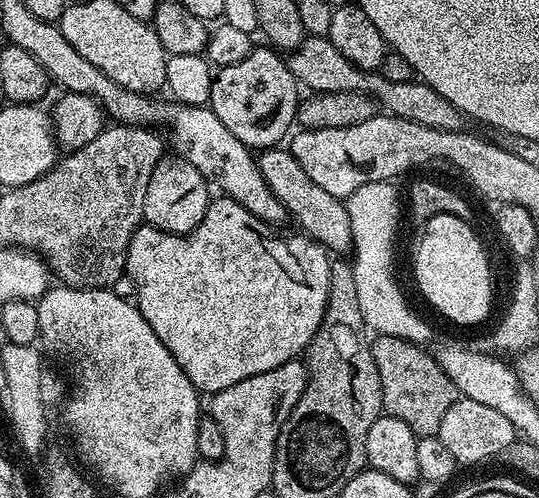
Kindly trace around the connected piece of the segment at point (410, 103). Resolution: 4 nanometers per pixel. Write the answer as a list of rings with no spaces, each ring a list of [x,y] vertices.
[[[307,35],[304,38],[303,44],[294,48],[286,56],[286,61],[287,67],[293,73],[293,77],[298,79],[308,92],[320,95],[325,93],[366,93],[388,115],[395,115],[399,119],[408,119],[421,125],[429,125],[433,129],[441,129],[442,131],[464,130],[465,116],[452,103],[445,101],[445,97],[441,97],[441,93],[434,91],[428,83],[422,81],[412,81],[409,83],[405,81],[385,81],[383,75],[372,73],[361,69],[357,65],[353,65],[349,61],[349,57],[345,57],[341,53],[341,49],[337,49],[337,45],[333,45],[333,41],[325,35]]]

